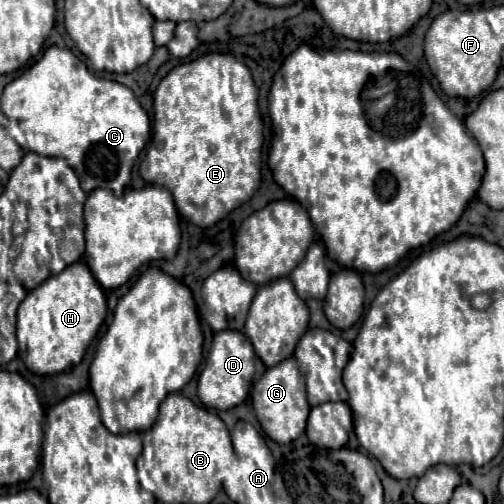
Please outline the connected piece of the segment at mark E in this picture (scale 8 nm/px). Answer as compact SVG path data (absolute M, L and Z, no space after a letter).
M208 53L174 67L154 93L154 135L146 151L140 175L146 183L172 193L178 213L198 227L210 227L232 209L250 201L260 187L262 119L258 113L258 87L244 63L228 53Z

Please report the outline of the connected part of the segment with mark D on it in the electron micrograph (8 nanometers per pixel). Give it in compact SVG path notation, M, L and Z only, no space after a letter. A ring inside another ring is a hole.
M220 331L214 335L206 365L198 375L198 397L210 409L232 409L240 405L252 385L254 377L254 347L250 339L240 331Z

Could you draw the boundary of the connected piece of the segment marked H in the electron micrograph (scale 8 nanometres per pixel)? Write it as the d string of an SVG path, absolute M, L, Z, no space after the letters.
M84 263L68 265L60 275L52 275L40 287L28 291L17 311L16 337L20 357L38 375L72 371L84 357L88 345L98 335L106 317L106 297Z

